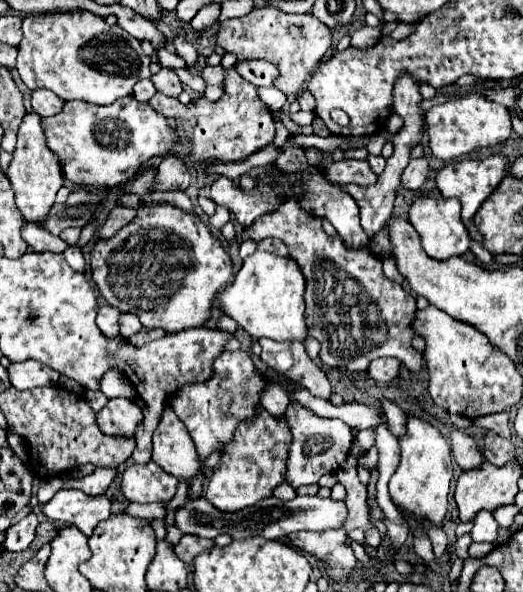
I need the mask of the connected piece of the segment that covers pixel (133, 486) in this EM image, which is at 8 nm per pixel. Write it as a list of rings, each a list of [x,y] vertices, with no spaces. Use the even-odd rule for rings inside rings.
[[[153,461],[145,465],[129,465],[123,471],[121,491],[125,499],[135,503],[167,503],[177,491],[177,479],[165,475]]]

